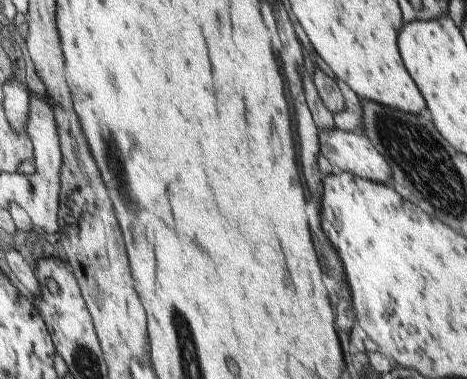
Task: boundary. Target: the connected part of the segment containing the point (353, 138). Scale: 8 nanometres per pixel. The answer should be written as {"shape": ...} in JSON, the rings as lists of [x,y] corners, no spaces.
{"shape":[[[332,128],[320,133],[321,154],[336,171],[345,171],[373,182],[392,183],[392,168],[364,132]]]}

